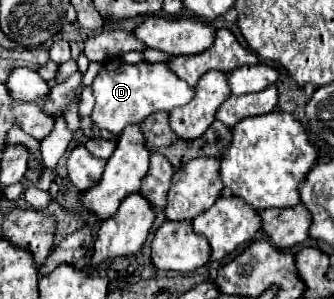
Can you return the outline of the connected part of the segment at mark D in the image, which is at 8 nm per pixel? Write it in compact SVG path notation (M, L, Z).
M122 57L102 61L92 89L96 95L92 121L98 129L108 129L114 135L120 135L126 125L142 123L152 113L182 107L194 97L194 87L188 87L188 83L184 83L170 67L164 67L164 63L140 61L130 65Z

